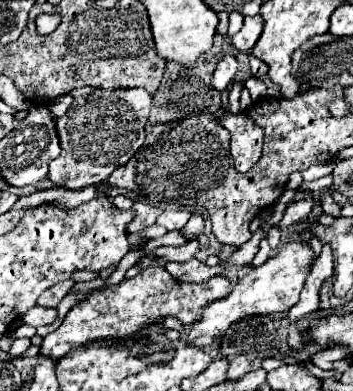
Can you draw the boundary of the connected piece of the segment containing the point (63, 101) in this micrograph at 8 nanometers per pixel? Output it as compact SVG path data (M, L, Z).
M64 95L64 97L56 99L52 105L48 105L48 109L50 109L50 111L52 111L52 115L58 119L58 117L62 117L62 115L68 111L68 107L72 105L72 101L74 101L74 97L72 97L72 95Z

